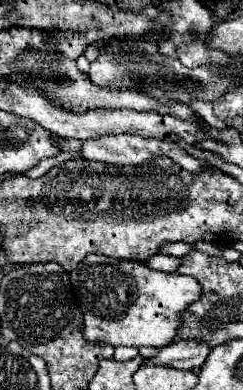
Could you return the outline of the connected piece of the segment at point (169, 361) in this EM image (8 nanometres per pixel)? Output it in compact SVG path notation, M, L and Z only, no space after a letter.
M174 341L166 347L160 347L158 353L150 359L144 359L144 363L156 363L156 365L174 367L174 369L194 369L204 363L208 353L210 353L210 347L204 347L204 343Z

